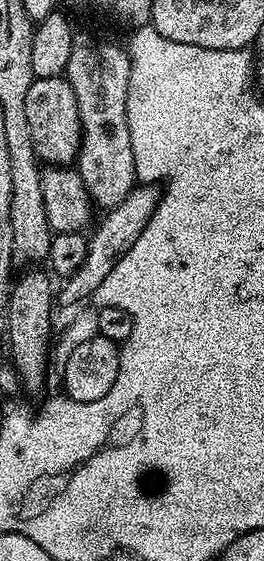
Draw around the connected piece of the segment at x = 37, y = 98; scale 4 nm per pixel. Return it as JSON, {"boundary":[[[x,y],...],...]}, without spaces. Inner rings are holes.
{"boundary":[[[63,75],[41,76],[33,79],[30,90],[26,90],[26,122],[30,125],[30,138],[34,142],[37,157],[48,166],[68,166],[80,155],[80,110],[72,83]]]}

